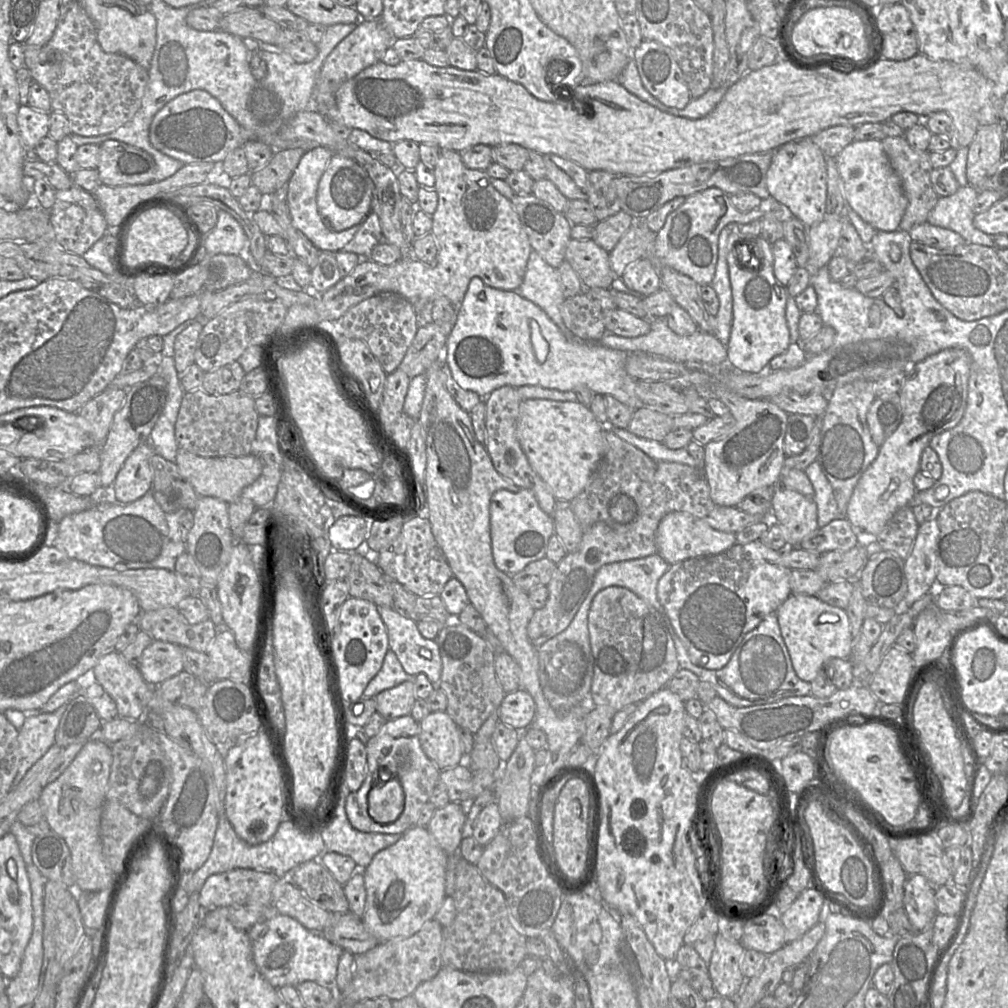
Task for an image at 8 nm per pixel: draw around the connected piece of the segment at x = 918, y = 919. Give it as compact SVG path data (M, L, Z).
M908 875L904 884L903 904L911 924L917 930L930 928L936 917L935 889L925 877Z

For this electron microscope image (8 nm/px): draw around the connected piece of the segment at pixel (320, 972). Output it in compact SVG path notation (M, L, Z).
M277 913L255 924L247 935L256 967L274 988L296 986L304 981L334 985L339 960L345 951L322 933L313 932L296 919Z

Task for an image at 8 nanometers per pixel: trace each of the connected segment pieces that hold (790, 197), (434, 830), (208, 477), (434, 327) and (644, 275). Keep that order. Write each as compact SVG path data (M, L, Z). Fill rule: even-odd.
M811 138L788 142L772 153L766 186L773 199L785 206L806 226L821 222L826 214L826 156Z
M450 801L445 807L435 810L426 828L447 855L455 855L463 839L465 820L461 804Z
M179 448L175 463L180 474L199 496L214 497L226 503L238 500L243 490L255 482L262 473L262 462L254 455L203 457Z
M437 322L419 327L399 368L411 379L425 374L434 362L443 358L447 335Z
M646 258L628 264L619 279L629 288L650 295L662 288L658 269Z

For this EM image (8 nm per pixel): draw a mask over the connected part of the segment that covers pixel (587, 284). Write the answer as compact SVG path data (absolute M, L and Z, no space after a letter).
M570 239L565 251L569 262L585 289L607 288L618 278L611 268L609 253L595 241Z

